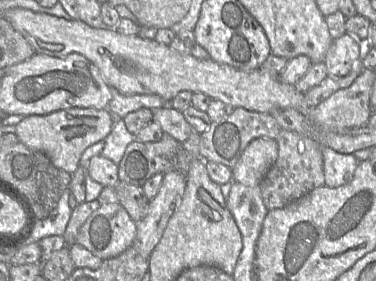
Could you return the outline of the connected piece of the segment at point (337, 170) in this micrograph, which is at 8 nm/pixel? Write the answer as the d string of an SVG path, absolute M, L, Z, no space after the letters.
M321 147L324 185L337 188L348 184L354 176L359 160L353 154L341 154L330 147Z

